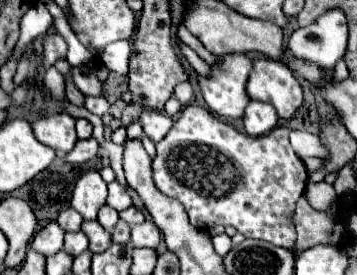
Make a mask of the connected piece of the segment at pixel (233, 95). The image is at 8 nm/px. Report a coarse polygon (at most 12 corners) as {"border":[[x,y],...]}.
{"border":[[224,56],[210,78],[198,76],[204,100],[228,120],[250,102],[250,58]]}

